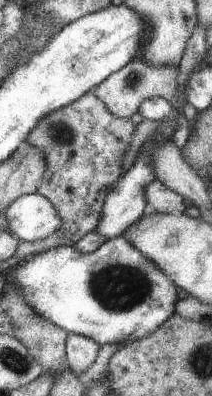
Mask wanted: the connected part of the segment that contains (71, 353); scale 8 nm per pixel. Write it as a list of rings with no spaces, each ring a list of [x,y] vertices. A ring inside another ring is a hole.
[[[70,334],[66,343],[66,359],[72,371],[78,375],[91,367],[101,351],[101,346],[101,343],[90,337]]]

